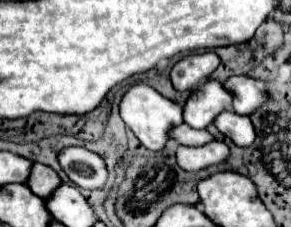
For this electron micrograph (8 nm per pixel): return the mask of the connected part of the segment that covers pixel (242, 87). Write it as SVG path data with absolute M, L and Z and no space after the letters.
M245 75L225 79L223 87L231 91L231 97L233 97L231 109L239 115L249 115L251 111L255 111L259 105L267 101L267 91L261 85L257 85L255 79Z

